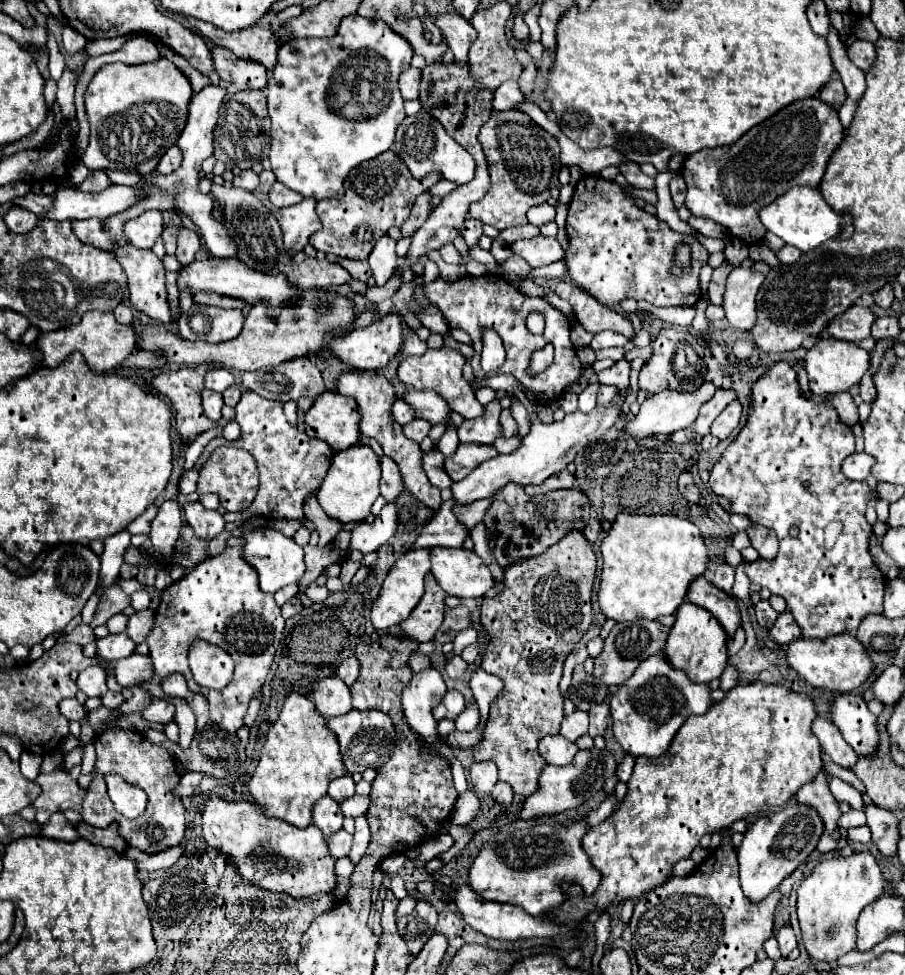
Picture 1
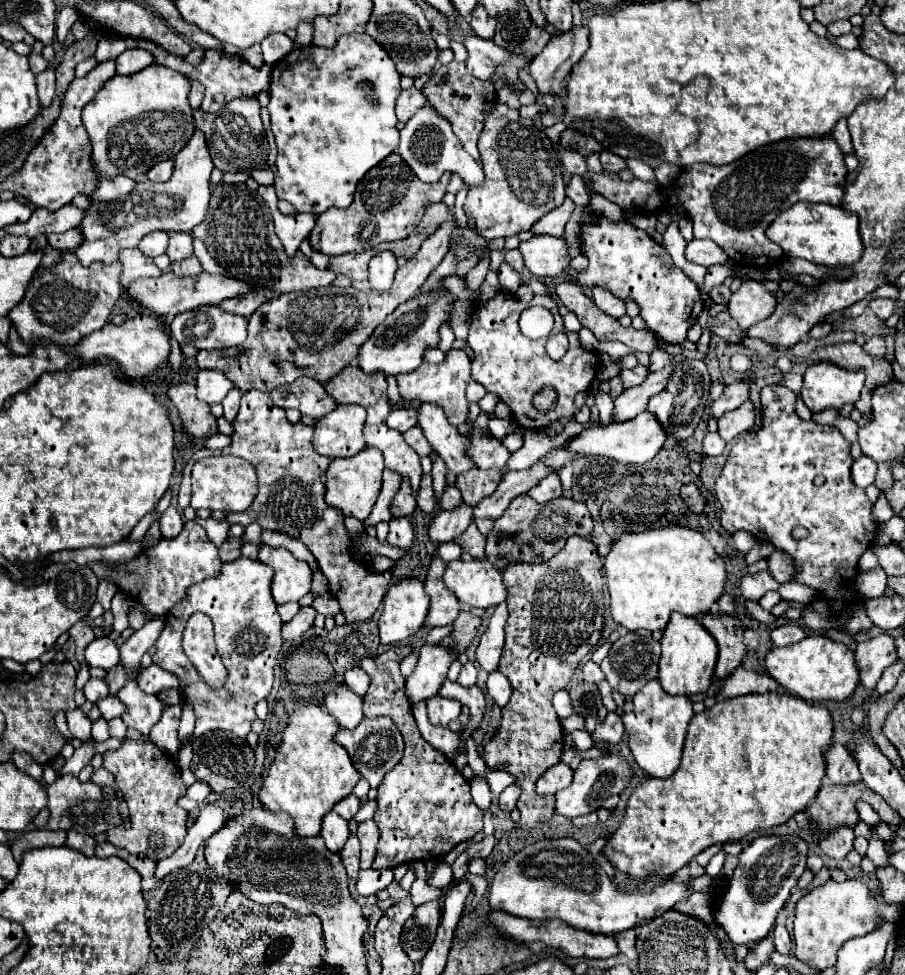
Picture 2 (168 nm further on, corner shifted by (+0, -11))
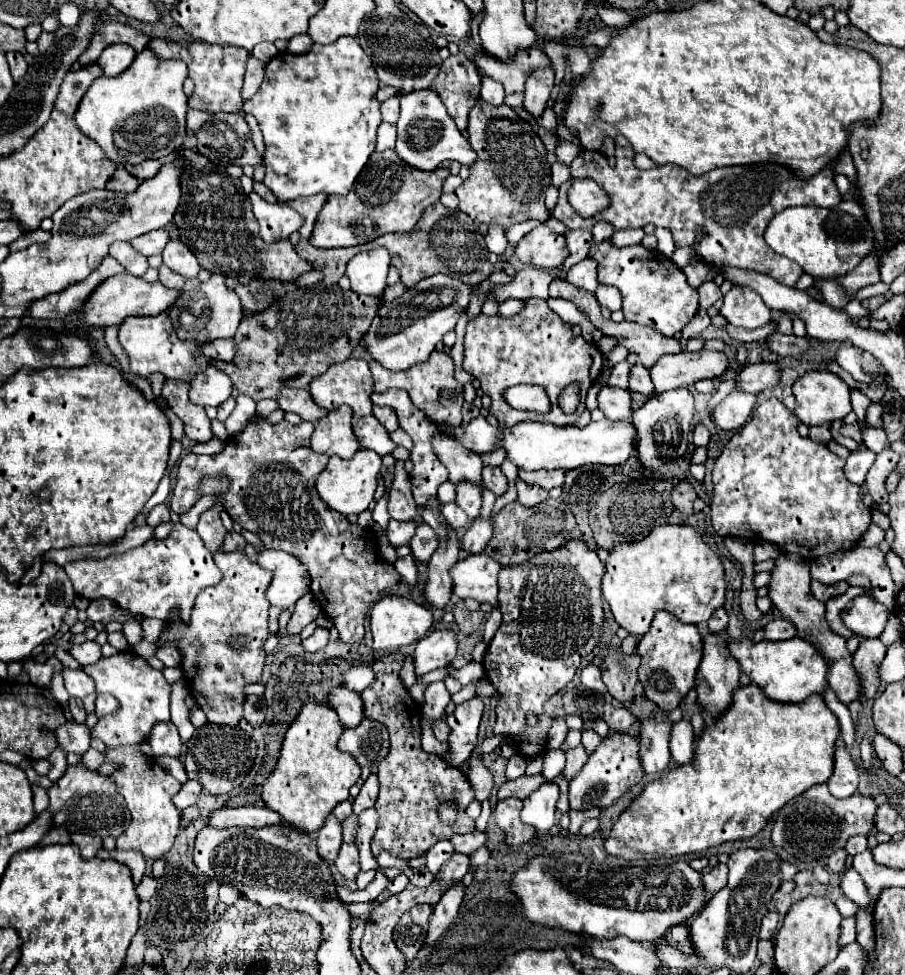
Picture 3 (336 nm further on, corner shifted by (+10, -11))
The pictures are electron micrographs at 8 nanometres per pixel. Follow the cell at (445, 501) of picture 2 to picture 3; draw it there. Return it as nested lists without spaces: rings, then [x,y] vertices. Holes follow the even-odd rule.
[[[444,504],[442,506],[444,516],[448,518],[448,522],[458,530],[458,528],[466,528],[470,524],[470,518],[456,506],[456,504]]]

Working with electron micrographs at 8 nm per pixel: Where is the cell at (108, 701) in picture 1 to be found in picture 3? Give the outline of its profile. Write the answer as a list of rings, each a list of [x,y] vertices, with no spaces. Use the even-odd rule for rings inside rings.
[[[98,694],[98,698],[96,698],[96,716],[102,718],[106,714],[112,714],[114,710],[118,710],[118,700],[110,694]]]

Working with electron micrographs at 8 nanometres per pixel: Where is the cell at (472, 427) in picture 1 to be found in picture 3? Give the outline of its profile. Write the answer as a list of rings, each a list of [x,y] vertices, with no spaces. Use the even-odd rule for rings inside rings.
[[[484,466],[484,470],[482,470],[482,480],[484,480],[484,484],[496,494],[496,498],[500,498],[502,494],[506,494],[506,490],[508,490],[508,480],[506,480],[506,476],[502,474],[500,468]]]

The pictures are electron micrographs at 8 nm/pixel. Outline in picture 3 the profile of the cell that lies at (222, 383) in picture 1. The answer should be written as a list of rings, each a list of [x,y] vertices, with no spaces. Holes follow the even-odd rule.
[[[210,366],[208,370],[200,372],[192,382],[190,382],[190,400],[198,406],[220,406],[222,402],[226,402],[232,396],[232,382],[230,378]]]

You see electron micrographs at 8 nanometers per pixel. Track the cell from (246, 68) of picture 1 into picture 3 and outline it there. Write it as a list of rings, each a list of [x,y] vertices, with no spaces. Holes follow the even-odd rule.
[[[150,40],[148,44],[158,58],[180,58],[188,64],[188,76],[194,82],[194,92],[188,98],[190,108],[210,110],[210,112],[240,112],[242,110],[242,80],[246,72],[246,62],[250,52],[238,46],[214,46],[208,42],[174,42],[174,40]]]

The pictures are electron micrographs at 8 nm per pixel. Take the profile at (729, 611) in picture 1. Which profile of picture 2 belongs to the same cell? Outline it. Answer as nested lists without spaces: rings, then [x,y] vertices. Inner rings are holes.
[[[722,612],[702,614],[702,624],[718,644],[718,664],[714,674],[718,678],[728,676],[740,666],[746,654],[744,628],[736,618],[736,614],[722,614]]]

